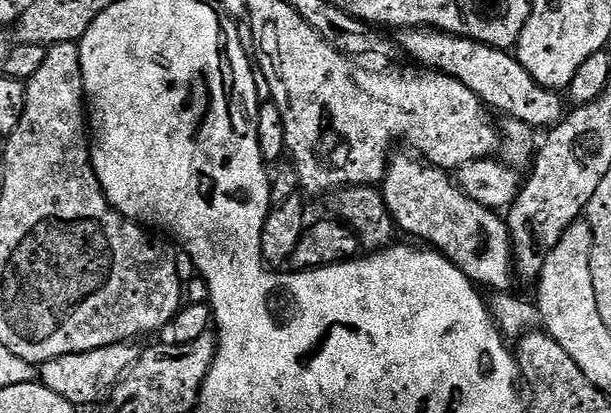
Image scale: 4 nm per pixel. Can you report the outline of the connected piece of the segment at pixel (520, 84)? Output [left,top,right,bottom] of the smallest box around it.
[395,27,562,129]

